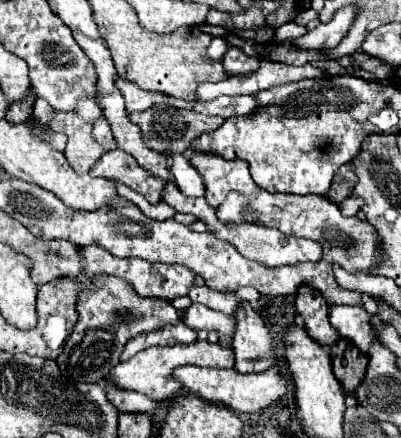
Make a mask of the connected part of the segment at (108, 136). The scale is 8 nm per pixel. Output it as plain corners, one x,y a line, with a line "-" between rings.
100,117
98,121
94,121
94,133
92,133
92,137
94,137
106,151
112,151
112,149
118,147
118,143
116,143
114,137
112,137
110,123
108,123
104,117

